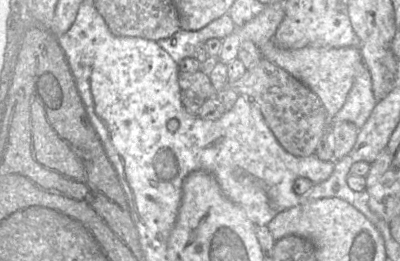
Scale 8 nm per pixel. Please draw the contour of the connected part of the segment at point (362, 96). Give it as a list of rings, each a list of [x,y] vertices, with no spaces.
[[[363,66],[355,77],[343,106],[331,119],[331,124],[348,121],[360,129],[367,121],[376,103],[370,72],[366,66]]]

